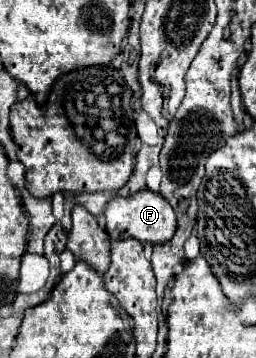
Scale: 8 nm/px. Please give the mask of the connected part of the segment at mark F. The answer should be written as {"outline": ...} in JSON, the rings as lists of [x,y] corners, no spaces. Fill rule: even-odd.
{"outline":[[[141,189],[131,197],[113,197],[105,205],[105,217],[107,217],[107,233],[111,239],[125,239],[125,237],[135,237],[143,243],[165,243],[173,237],[177,223],[175,223],[175,213],[165,197],[161,197],[155,191]]]}

